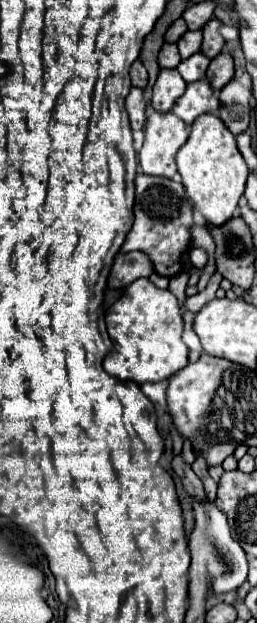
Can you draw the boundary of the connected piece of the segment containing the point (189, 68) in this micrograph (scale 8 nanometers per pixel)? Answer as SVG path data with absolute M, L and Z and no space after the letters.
M194 53L192 57L184 59L180 65L178 65L178 73L182 75L182 79L186 83L194 83L198 79L204 79L206 75L206 69L208 69L208 63L210 59L204 57L202 53Z

